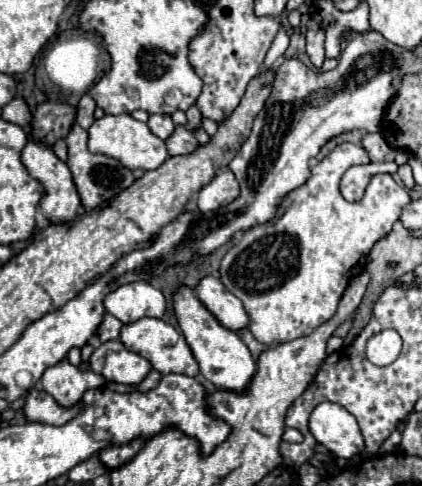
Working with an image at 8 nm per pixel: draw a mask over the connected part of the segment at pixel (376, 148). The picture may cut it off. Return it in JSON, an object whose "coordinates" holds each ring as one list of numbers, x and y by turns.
{"coordinates":[[366,133,362,137,362,147,368,151,370,161,372,163,380,163,380,161,394,161,396,157,396,149,392,149,384,137,380,137,380,133]]}

